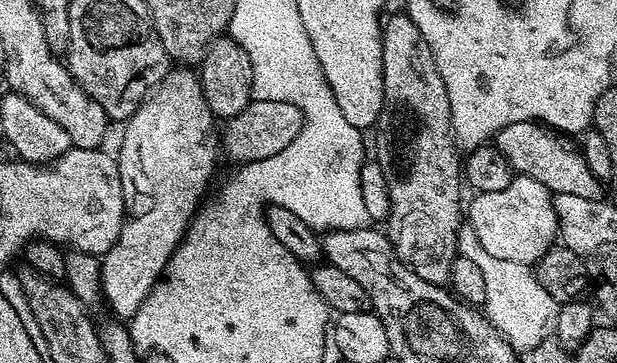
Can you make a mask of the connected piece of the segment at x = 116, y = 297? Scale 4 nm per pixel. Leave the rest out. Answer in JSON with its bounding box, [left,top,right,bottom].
[101,66,219,318]

